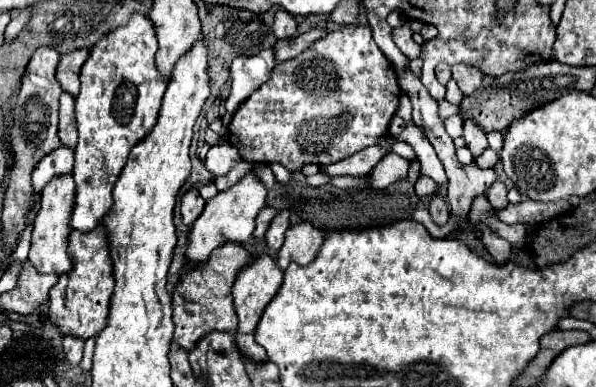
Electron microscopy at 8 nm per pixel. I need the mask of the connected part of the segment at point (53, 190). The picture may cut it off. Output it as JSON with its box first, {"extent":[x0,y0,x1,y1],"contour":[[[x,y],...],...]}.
{"extent":[29,173,75,273],"contour":[[[67,173],[65,177],[53,177],[41,193],[41,209],[35,219],[35,229],[31,237],[31,249],[29,249],[29,261],[39,273],[65,273],[71,269],[71,259],[67,255],[67,235],[69,229],[69,217],[73,211],[73,197],[75,197],[75,181],[73,175]]]}

